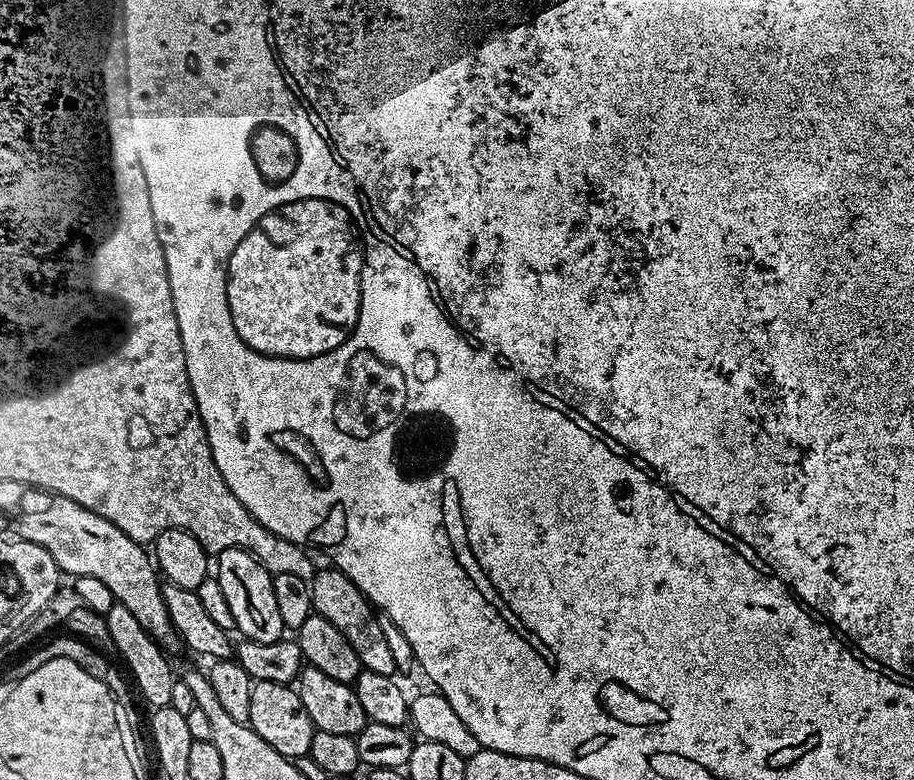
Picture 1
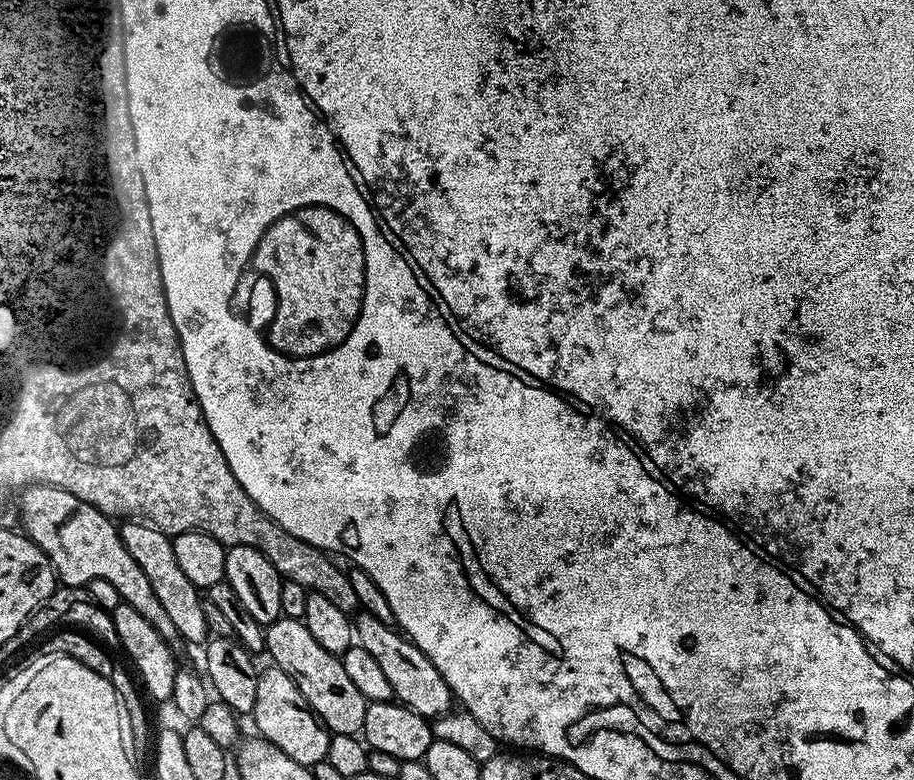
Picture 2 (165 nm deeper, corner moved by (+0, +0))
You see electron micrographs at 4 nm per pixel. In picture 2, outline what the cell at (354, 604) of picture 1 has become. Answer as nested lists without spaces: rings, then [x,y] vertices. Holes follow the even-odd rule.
[[[361,611],[359,615],[354,620],[355,639],[386,674],[386,679],[393,688],[393,697],[405,708],[414,710],[425,718],[442,716],[449,711],[453,707],[454,697],[442,674],[438,674],[434,662],[430,662],[430,658],[426,658],[426,654],[422,654],[422,650],[418,650],[418,646],[392,624],[384,624],[366,611]]]

